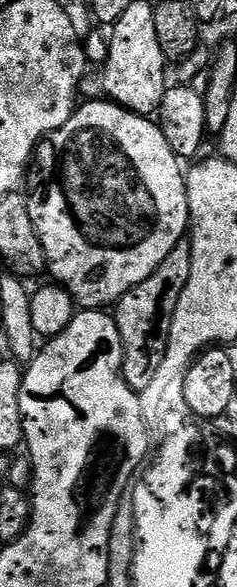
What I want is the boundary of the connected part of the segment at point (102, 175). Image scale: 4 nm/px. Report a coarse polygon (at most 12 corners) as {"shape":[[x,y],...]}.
{"shape":[[83,102],[28,202],[49,274],[117,304],[192,227],[153,118]]}

